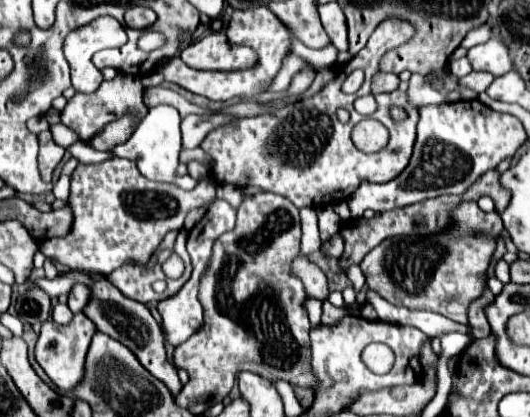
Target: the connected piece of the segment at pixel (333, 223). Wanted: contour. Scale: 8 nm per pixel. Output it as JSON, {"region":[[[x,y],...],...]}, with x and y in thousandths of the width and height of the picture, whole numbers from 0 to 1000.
{"region":[[[611,492],[611,496],[596,496],[600,511],[600,544],[608,578],[623,573],[630,559],[638,559],[638,549],[645,544],[645,525],[630,511],[626,492]]]}

